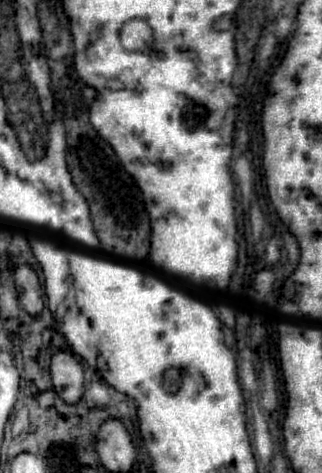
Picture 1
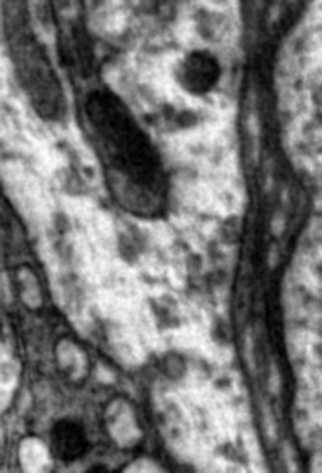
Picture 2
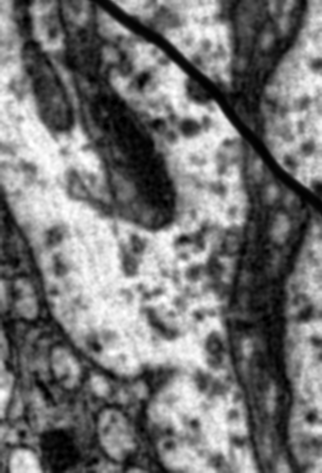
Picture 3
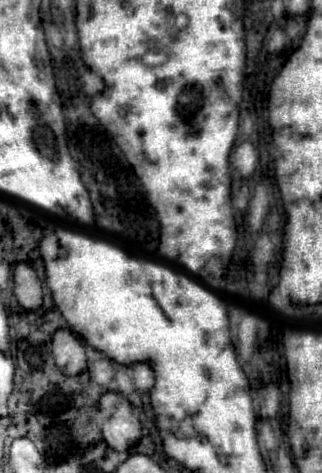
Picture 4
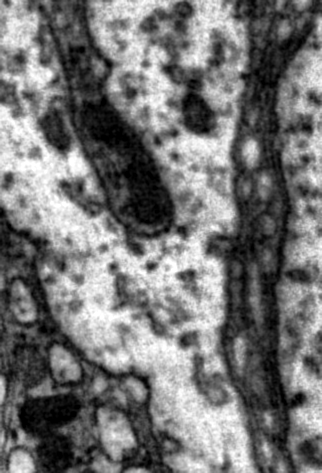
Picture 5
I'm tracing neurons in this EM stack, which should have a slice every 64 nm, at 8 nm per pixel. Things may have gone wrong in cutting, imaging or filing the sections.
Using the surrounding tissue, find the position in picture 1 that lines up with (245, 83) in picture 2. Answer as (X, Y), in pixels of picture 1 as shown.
(237, 124)

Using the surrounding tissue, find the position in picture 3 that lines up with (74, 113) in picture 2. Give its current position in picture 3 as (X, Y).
(79, 119)

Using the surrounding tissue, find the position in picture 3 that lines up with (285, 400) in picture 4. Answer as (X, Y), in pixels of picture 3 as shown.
(286, 408)

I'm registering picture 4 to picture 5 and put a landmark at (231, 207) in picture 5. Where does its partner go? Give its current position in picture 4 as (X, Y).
(225, 223)

